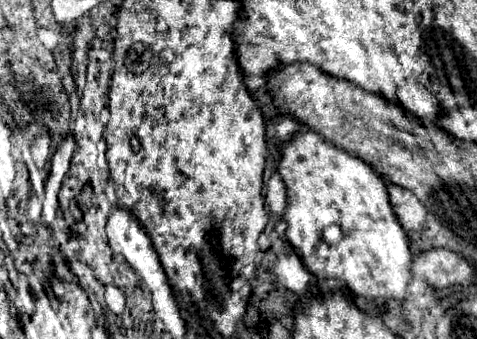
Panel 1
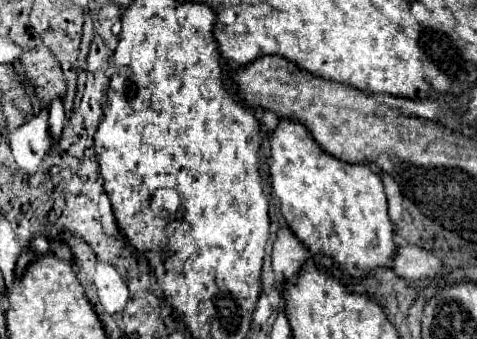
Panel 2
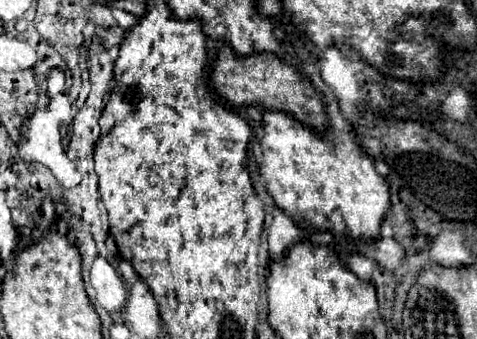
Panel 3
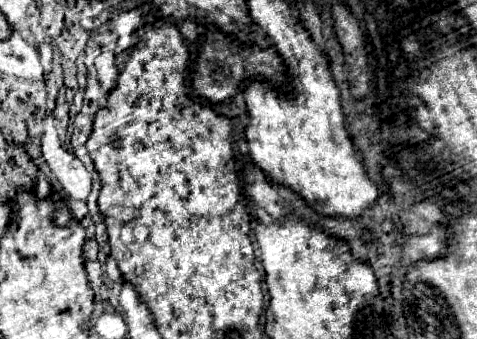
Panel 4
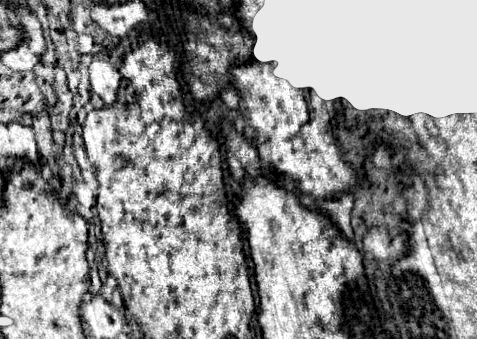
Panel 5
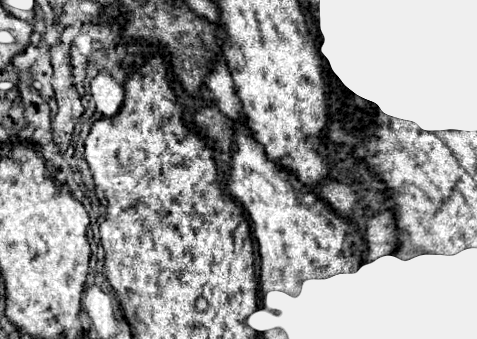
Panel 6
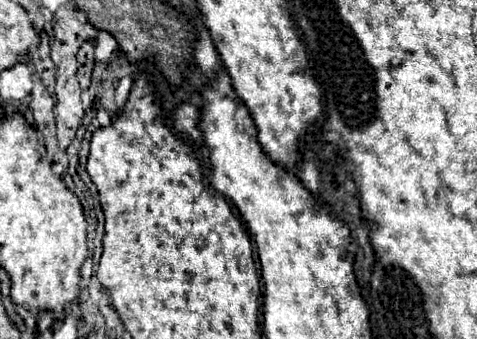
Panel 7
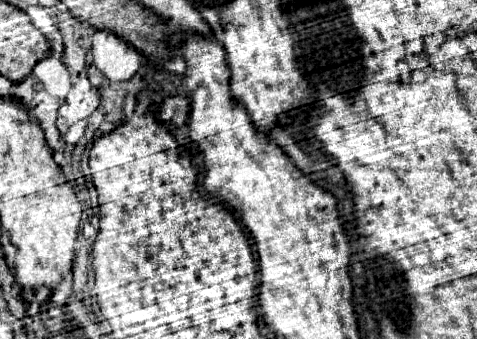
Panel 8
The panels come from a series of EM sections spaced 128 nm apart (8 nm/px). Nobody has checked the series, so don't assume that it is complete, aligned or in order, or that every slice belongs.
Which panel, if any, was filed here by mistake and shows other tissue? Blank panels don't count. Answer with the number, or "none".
none

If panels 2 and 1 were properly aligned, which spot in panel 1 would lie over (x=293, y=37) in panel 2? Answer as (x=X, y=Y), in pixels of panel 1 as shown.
(x=301, y=39)

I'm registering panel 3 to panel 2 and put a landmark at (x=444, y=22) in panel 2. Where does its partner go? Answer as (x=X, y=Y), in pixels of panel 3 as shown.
(x=446, y=18)

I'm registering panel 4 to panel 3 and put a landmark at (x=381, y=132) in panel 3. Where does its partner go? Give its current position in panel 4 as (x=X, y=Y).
(x=377, y=131)

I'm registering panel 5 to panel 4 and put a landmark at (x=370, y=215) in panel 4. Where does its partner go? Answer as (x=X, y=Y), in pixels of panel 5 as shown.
(x=364, y=213)

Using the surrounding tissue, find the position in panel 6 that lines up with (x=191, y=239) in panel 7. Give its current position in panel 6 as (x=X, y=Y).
(x=192, y=238)

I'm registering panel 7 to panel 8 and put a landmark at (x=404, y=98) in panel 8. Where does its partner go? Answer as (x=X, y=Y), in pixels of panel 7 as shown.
(x=403, y=95)

